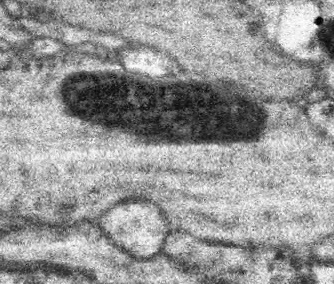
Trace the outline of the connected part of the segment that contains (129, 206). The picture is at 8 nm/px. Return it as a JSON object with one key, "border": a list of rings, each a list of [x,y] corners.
{"border":[[[127,201],[109,209],[101,217],[101,225],[113,242],[121,244],[125,250],[139,258],[150,258],[163,250],[167,235],[174,231],[167,219],[167,213],[163,213],[161,206],[151,201]]]}

